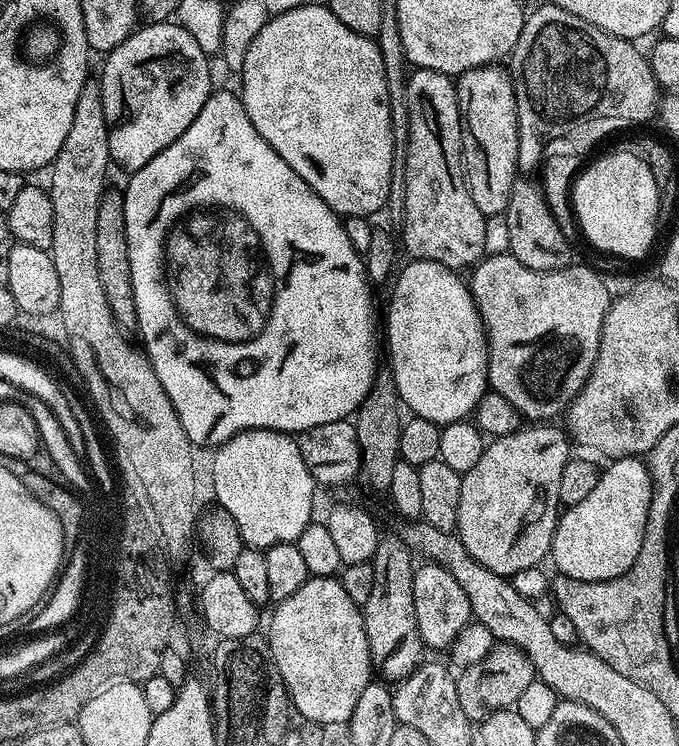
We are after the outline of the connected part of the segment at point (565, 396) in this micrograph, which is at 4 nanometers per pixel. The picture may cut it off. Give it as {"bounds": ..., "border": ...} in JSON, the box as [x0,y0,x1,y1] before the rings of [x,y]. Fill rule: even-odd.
{"bounds":[470,254,610,422],"border":[[[511,254],[499,256],[485,255],[484,259],[471,269],[470,275],[472,275],[472,280],[470,279],[472,297],[476,303],[477,310],[480,312],[480,317],[484,323],[484,330],[488,337],[489,389],[498,394],[502,394],[502,398],[506,398],[506,402],[510,402],[510,406],[514,406],[514,410],[518,410],[525,421],[548,422],[552,420],[551,416],[556,416],[559,412],[561,415],[590,378],[590,370],[598,358],[602,322],[606,318],[610,303],[610,297],[604,285],[604,276],[601,273],[596,273],[592,268],[587,268],[584,264],[579,264],[579,262],[573,262],[568,267],[562,270],[554,270],[553,272],[530,270],[526,266],[522,266],[522,262],[518,262],[518,258],[514,258]]]}

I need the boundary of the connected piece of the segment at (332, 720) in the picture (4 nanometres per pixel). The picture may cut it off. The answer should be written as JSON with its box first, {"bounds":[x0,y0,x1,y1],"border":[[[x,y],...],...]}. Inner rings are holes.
{"bounds":[266,576,374,725],"border":[[[313,576],[290,598],[279,601],[272,612],[272,621],[268,624],[266,639],[276,663],[276,672],[282,678],[294,706],[306,714],[316,724],[347,725],[354,714],[354,706],[362,695],[362,690],[373,679],[374,665],[366,642],[364,613],[361,605],[350,602],[350,594],[342,590],[339,579],[330,576]]]}

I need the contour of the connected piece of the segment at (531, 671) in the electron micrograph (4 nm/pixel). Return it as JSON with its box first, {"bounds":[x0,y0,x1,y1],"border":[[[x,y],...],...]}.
{"bounds":[456,642,536,722],"border":[[[496,642],[482,662],[463,669],[456,676],[458,702],[462,702],[462,710],[466,710],[469,720],[479,722],[492,712],[515,706],[522,690],[526,690],[526,686],[535,679],[536,670],[524,651],[512,644]]]}

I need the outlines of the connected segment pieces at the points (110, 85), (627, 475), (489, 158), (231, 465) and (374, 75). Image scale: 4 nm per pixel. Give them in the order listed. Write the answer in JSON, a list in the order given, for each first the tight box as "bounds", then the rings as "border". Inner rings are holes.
[{"bounds":[98,22,214,174],"border":[[[175,22],[145,23],[137,27],[122,43],[107,53],[104,73],[98,76],[102,106],[108,123],[108,154],[111,163],[131,174],[142,170],[150,158],[162,154],[170,142],[174,142],[198,118],[198,110],[206,106],[214,91],[212,72],[208,69],[210,56],[203,52],[198,42]]]},{"bounds":[550,456,652,582],"border":[[[621,456],[613,459],[598,478],[598,486],[582,502],[567,505],[559,513],[559,520],[553,532],[550,560],[556,563],[555,571],[561,576],[582,582],[602,582],[618,578],[634,566],[638,550],[642,550],[642,534],[646,530],[646,514],[652,497],[652,481],[643,459],[635,456]]]},{"bounds":[455,66,518,218],"border":[[[485,66],[462,73],[455,85],[460,103],[460,123],[464,129],[464,178],[468,181],[470,198],[474,198],[474,206],[478,206],[486,218],[504,213],[510,202],[510,190],[518,178],[518,118],[512,77],[500,66]]]},{"bounds":[212,428,318,550],"border":[[[251,428],[245,432],[234,434],[234,438],[230,438],[226,443],[219,445],[212,454],[212,492],[216,495],[216,498],[214,498],[215,503],[225,507],[230,512],[231,517],[238,524],[238,530],[241,531],[241,538],[247,547],[267,550],[267,548],[275,544],[293,543],[298,538],[298,534],[302,534],[302,530],[306,530],[306,526],[313,523],[312,499],[316,496],[318,485],[315,478],[310,474],[306,462],[302,462],[302,450],[298,450],[295,439],[289,433],[275,432],[269,428]]]},{"bounds":[238,3,394,218],"border":[[[323,3],[318,6],[298,6],[298,10],[286,10],[282,14],[272,16],[266,22],[266,26],[258,30],[258,38],[254,38],[254,42],[250,42],[250,50],[246,50],[246,62],[240,68],[238,79],[240,79],[238,95],[244,101],[246,114],[250,114],[250,122],[254,122],[254,130],[258,130],[258,134],[262,134],[266,142],[270,142],[270,146],[284,159],[286,166],[290,166],[290,170],[294,170],[294,174],[298,174],[302,182],[311,186],[318,194],[318,198],[322,198],[326,206],[334,209],[337,216],[372,218],[372,215],[387,202],[388,195],[392,192],[392,177],[394,177],[390,98],[387,94],[387,78],[382,54],[373,37],[358,34],[350,30],[350,26],[338,22],[338,18],[334,18],[334,14]]]}]

